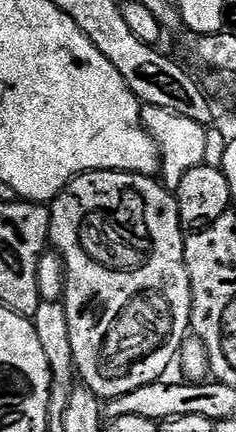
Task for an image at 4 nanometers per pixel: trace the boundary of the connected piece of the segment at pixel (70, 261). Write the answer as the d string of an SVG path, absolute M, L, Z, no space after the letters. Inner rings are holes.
M83 172L64 183L61 191L50 201L51 234L49 244L63 260L65 290L61 307L67 315L67 344L71 347L71 360L79 371L82 387L87 388L104 401L129 394L129 390L138 390L140 386L162 381L170 364L176 363L179 349L188 339L191 326L191 283L189 270L185 266L183 241L185 225L179 218L179 201L156 177L142 176L136 172Z

